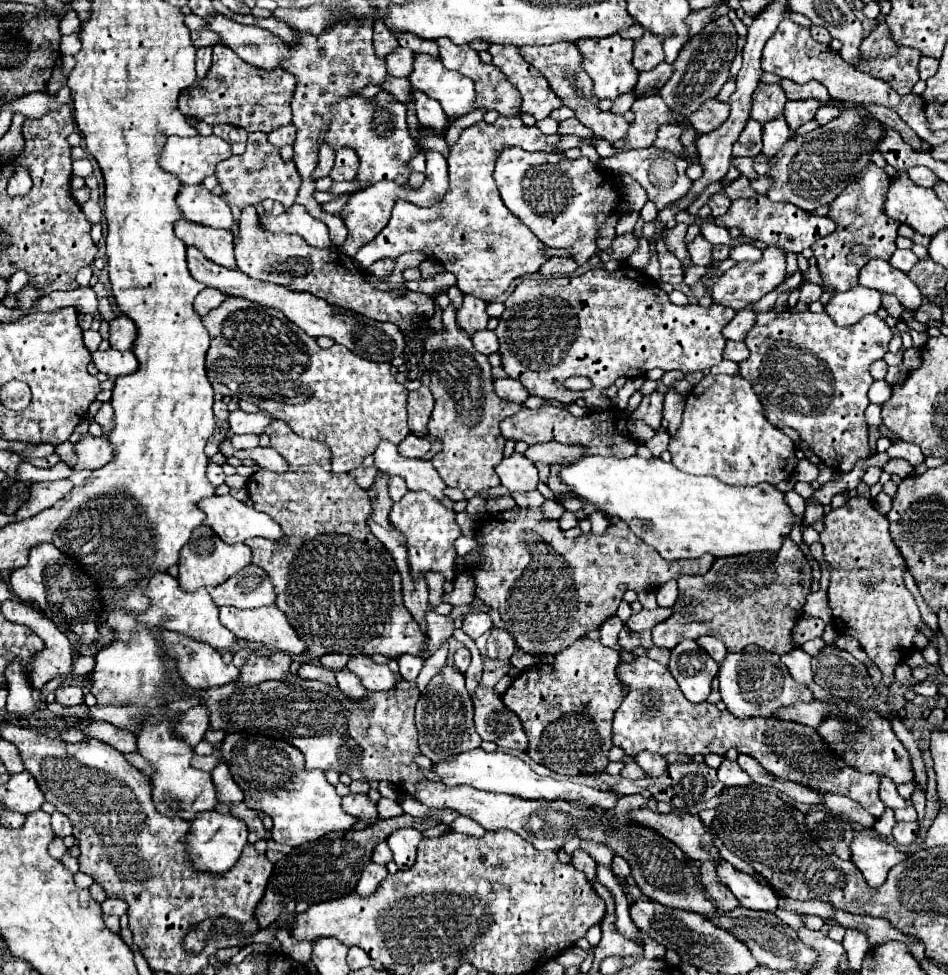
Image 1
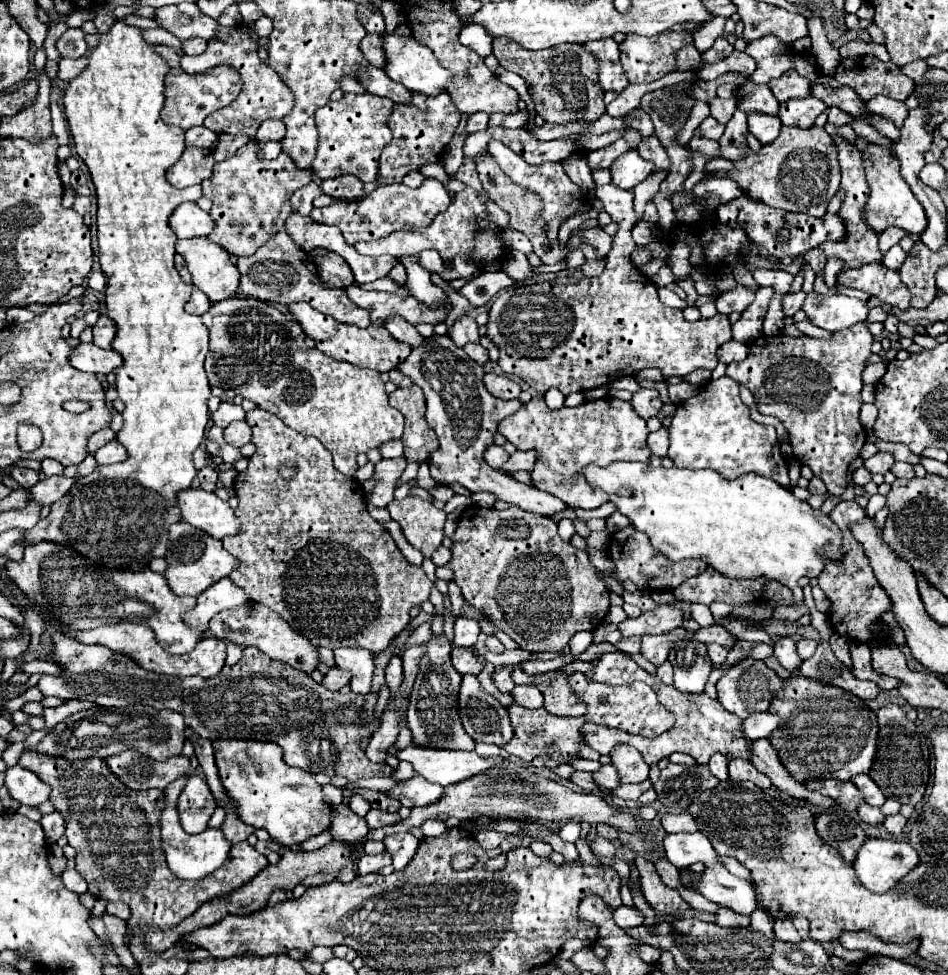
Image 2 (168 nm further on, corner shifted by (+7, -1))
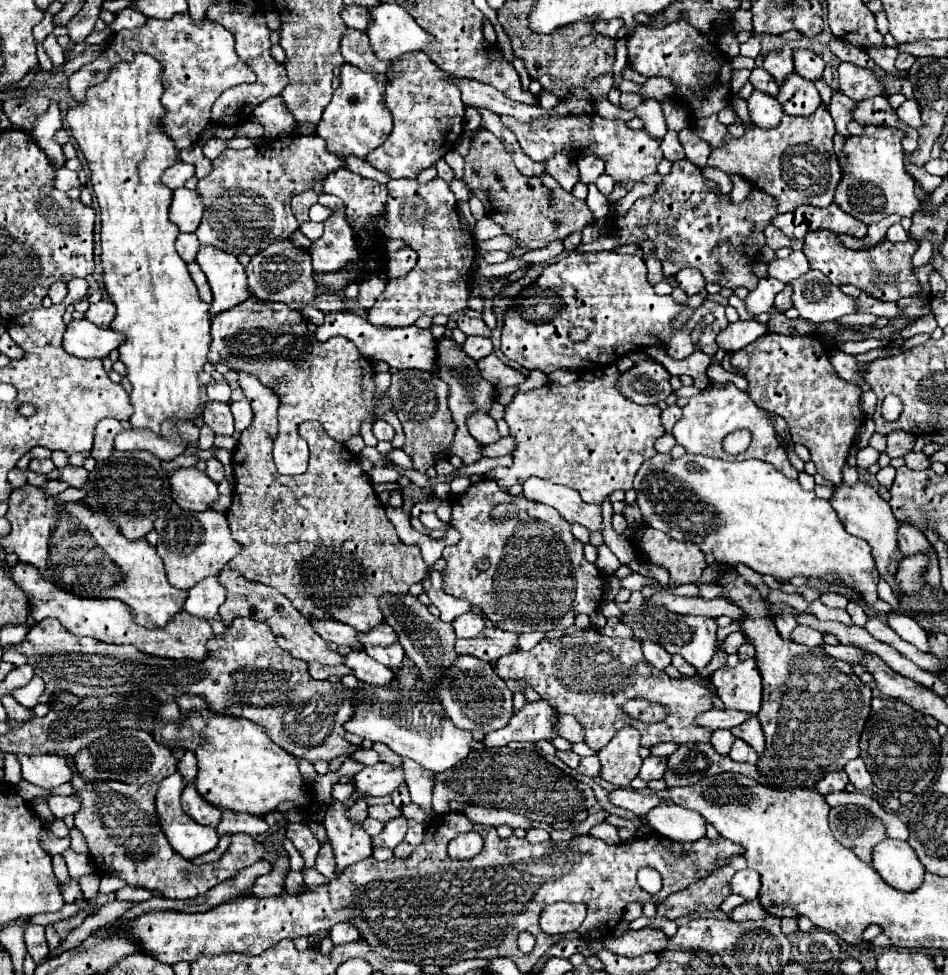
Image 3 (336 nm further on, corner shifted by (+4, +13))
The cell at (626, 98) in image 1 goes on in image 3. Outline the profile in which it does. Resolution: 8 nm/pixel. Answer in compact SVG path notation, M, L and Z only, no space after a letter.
M622 93L622 97L620 97L620 107L626 109L626 111L636 109L640 103L642 103L642 99L636 93Z

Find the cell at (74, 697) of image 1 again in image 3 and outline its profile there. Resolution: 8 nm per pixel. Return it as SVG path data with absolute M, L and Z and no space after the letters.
M34 677L28 685L12 691L10 695L22 706L33 709L42 693L44 693L44 681L40 681L40 677Z

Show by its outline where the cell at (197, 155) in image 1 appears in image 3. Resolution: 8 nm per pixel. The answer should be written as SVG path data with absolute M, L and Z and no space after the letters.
M182 161L182 163L176 163L176 165L172 165L170 169L164 171L162 183L164 183L170 191L174 191L174 189L182 187L192 175L194 175L194 165Z

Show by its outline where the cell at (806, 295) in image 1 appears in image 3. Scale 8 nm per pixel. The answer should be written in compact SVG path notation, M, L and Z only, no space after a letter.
M786 285L786 289L784 291L780 291L778 293L778 297L774 299L774 307L780 311L780 313L784 313L786 309L790 309L792 307L792 287L790 285Z

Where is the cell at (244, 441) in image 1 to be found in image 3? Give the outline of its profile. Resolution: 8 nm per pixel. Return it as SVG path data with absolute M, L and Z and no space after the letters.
M246 399L238 401L238 403L230 403L234 421L236 421L236 431L244 431L250 423L252 423L252 409L250 403Z

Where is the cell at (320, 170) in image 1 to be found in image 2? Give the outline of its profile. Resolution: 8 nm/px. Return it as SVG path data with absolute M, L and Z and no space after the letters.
M309 181L305 187L297 189L293 195L291 195L291 205L293 205L293 211L299 211L301 215L309 215L309 211L313 209L313 199L319 197L323 191L319 187L319 183Z

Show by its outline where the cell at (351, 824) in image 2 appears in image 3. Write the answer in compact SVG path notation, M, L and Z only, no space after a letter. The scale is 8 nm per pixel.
M342 803L328 805L322 823L334 849L336 873L342 873L352 863L364 861L372 855L372 837L368 837L360 825L354 825L348 819L348 811Z

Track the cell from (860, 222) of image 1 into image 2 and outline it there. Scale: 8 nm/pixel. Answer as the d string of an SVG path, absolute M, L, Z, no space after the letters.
M833 137L837 139L837 147L839 147L839 163L841 163L841 189L845 191L845 199L841 203L839 209L839 217L845 223L847 235L841 241L827 241L821 243L819 249L825 253L825 257L837 257L843 261L843 269L853 269L853 267L861 267L865 263L875 263L883 259L883 253L879 251L879 233L875 233L867 221L865 221L865 205L869 199L869 183L865 179L865 167L863 167L863 155L859 153L857 147L853 147L849 141L841 139L841 137Z

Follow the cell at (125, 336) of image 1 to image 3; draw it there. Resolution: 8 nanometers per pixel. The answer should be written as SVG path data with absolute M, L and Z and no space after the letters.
M102 299L102 301L94 303L94 305L90 305L90 309L86 311L86 319L92 321L94 325L102 327L102 329L108 329L112 319L114 319L114 311L116 311L114 303Z

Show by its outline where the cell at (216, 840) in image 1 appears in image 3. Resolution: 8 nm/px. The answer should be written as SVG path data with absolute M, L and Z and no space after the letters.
M174 773L168 779L160 781L160 787L158 787L158 793L156 793L156 815L158 815L158 823L160 823L168 843L172 845L172 849L176 853L180 853L184 859L194 859L194 857L200 857L200 855L212 851L218 845L218 833L216 833L214 827L204 827L204 825L196 823L194 819L190 819L182 811L180 797L182 797L184 787L180 773Z

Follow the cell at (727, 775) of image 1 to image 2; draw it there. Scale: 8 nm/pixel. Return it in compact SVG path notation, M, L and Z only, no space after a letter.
M715 753L715 755L709 759L707 767L709 767L709 771L711 771L719 781L727 781L727 779L729 779L729 775L727 775L727 763L729 763L729 759L727 759L725 755Z

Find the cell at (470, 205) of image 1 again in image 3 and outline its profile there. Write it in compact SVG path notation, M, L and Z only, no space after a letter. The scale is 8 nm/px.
M550 113L550 131L540 127L540 121L520 123L514 117L504 115L502 123L518 137L520 145L526 147L526 155L532 161L546 161L552 153L566 153L572 161L578 161L584 155L602 157L606 163L606 173L618 183L624 179L642 181L642 177L654 175L658 163L662 161L660 139L650 137L646 131L634 131L626 121L604 119L598 113L584 115L556 115Z

